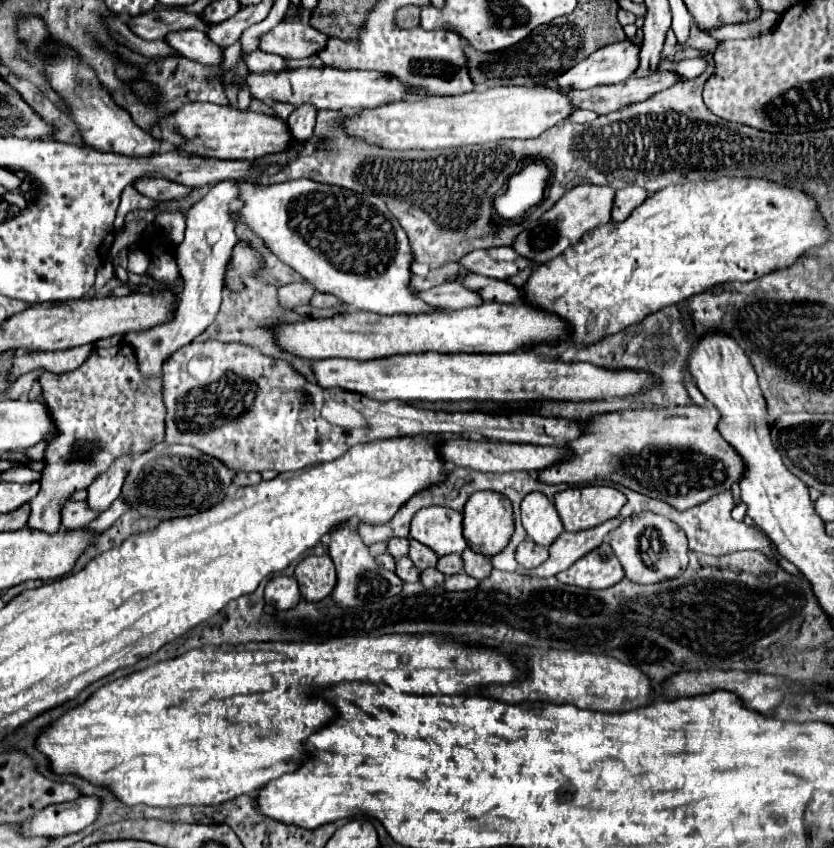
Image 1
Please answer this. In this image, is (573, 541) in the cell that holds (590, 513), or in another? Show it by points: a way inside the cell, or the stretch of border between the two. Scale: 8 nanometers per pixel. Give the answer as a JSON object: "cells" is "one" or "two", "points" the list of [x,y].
{"cells":"two","points":[[564,531],[581,532],[588,530],[588,528],[595,528],[619,516]]}

